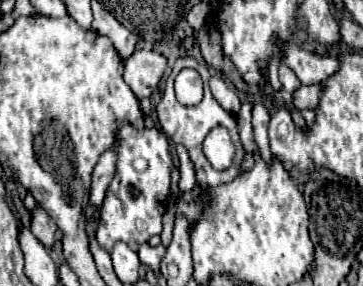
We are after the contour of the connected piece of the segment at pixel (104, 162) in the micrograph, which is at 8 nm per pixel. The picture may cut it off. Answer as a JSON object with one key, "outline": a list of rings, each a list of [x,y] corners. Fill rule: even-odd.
{"outline":[[[113,148],[107,150],[103,154],[103,158],[99,158],[95,170],[93,170],[93,184],[91,184],[91,198],[89,198],[89,204],[99,210],[99,206],[103,204],[103,198],[105,198],[105,192],[107,192],[107,186],[111,184],[111,178],[115,174],[115,152]]]}

